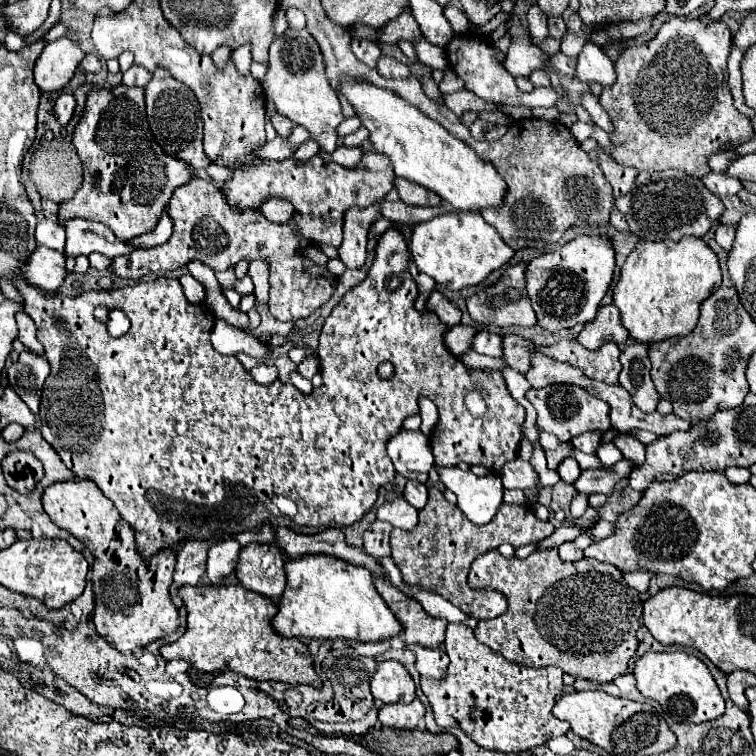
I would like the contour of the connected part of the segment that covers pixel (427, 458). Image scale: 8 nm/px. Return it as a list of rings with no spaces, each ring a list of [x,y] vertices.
[[[400,429],[388,439],[386,451],[400,475],[420,483],[428,481],[428,471],[434,465],[434,457],[430,451],[430,439],[420,429]]]

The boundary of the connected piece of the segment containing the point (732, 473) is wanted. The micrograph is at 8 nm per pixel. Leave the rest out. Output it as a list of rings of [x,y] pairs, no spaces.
[[[728,467],[725,469],[724,473],[730,483],[746,483],[751,476],[748,469],[739,467]]]

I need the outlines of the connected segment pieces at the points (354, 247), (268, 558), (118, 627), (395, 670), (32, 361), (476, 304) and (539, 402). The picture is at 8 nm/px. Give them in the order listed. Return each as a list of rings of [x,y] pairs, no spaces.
[[[380,201],[364,209],[348,209],[344,213],[344,241],[340,259],[348,269],[360,269],[366,261],[366,239],[370,225],[380,217]]]
[[[250,543],[240,551],[236,575],[246,589],[276,601],[276,597],[284,593],[286,561],[288,561],[286,553],[278,549],[276,543],[270,545]]]
[[[88,479],[52,483],[42,495],[42,505],[54,525],[72,533],[94,555],[92,583],[96,609],[92,623],[112,647],[120,653],[134,653],[178,629],[180,615],[170,599],[172,571],[176,565],[172,549],[164,549],[148,561],[142,559],[134,549],[132,527],[118,515],[112,501]]]
[[[382,661],[378,665],[370,691],[378,703],[412,703],[416,697],[412,677],[398,661]]]
[[[30,349],[18,355],[18,361],[8,369],[8,381],[12,389],[22,397],[22,401],[30,407],[32,413],[38,413],[40,395],[44,381],[50,373],[48,359],[44,355],[36,355]]]
[[[526,263],[510,265],[504,271],[504,275],[500,277],[498,283],[490,285],[488,289],[478,291],[470,299],[466,299],[468,313],[470,313],[470,317],[472,317],[474,323],[480,323],[480,325],[498,325],[498,327],[508,327],[508,325],[534,327],[538,323],[536,321],[536,313],[532,309],[532,303],[528,301],[528,289],[526,289],[526,281],[524,281],[524,267],[526,267]]]
[[[550,385],[544,389],[530,389],[526,399],[534,405],[538,413],[538,427],[554,433],[560,441],[572,441],[574,437],[588,431],[608,431],[610,425],[610,407],[590,395],[586,389],[576,385]]]

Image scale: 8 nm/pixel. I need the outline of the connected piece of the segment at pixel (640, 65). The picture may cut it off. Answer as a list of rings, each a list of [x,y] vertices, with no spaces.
[[[668,19],[658,35],[640,47],[628,47],[616,61],[616,83],[604,87],[600,103],[612,117],[616,131],[610,135],[614,143],[612,157],[638,171],[664,171],[682,169],[692,177],[708,173],[708,155],[722,151],[728,145],[740,145],[752,139],[754,131],[750,119],[744,117],[732,103],[732,95],[726,83],[726,57],[730,53],[732,35],[726,23],[716,21],[704,25],[698,19]]]

